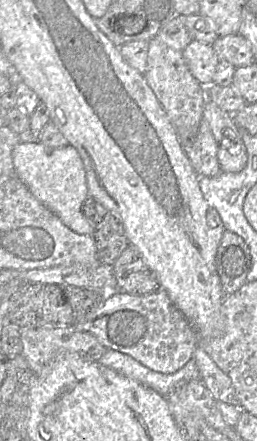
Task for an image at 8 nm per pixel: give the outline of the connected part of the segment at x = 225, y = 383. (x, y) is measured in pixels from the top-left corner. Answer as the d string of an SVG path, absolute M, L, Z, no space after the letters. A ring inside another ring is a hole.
M196 347L192 356L199 370L200 379L219 402L226 402L239 408L231 379L214 363L200 347Z

